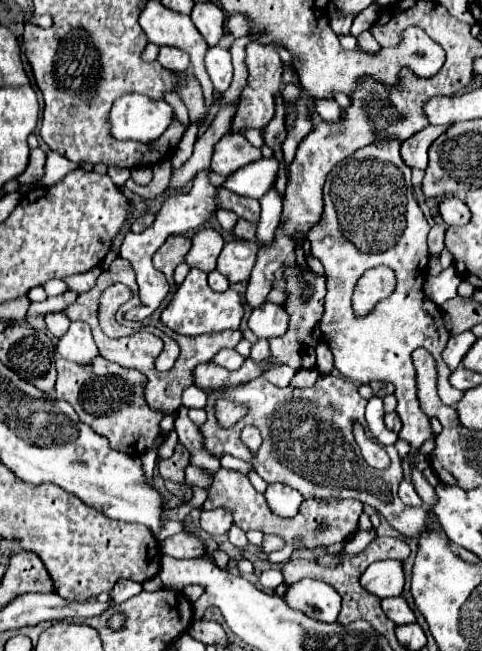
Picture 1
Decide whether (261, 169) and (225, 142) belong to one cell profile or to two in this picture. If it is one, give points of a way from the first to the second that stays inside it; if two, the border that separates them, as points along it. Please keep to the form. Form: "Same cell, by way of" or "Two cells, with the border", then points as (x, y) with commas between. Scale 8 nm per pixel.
Two cells, with the border (227, 177), (239, 171), (240, 168), (263, 158)

